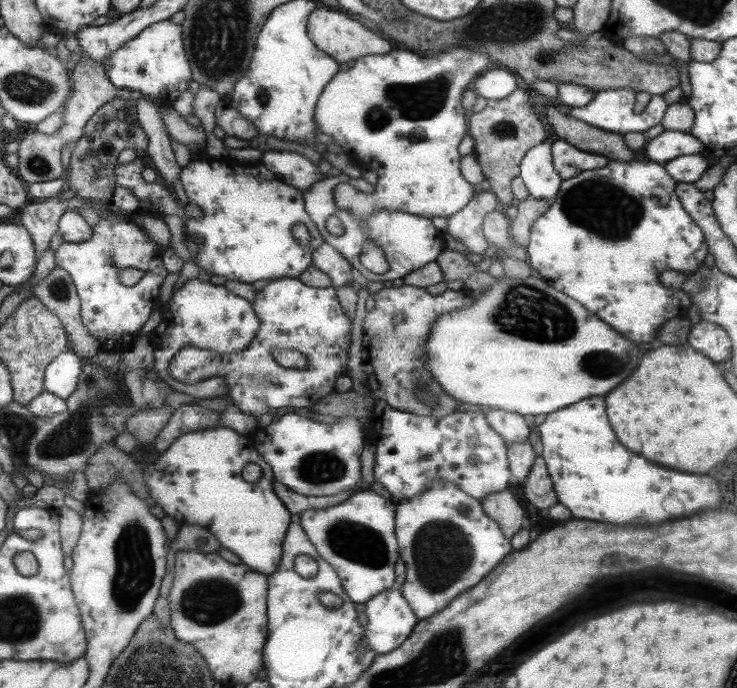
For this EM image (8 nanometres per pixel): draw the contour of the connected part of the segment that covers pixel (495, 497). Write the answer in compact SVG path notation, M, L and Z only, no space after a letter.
M508 489L484 496L481 504L488 518L492 518L500 526L506 538L512 539L516 532L527 526L526 516L518 498L516 500L516 496Z

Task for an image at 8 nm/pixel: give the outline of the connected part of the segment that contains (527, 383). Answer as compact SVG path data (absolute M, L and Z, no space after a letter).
M505 276L498 278L498 281L494 281L492 285L488 285L482 291L482 295L476 297L476 301L472 305L442 315L442 318L438 319L437 323L433 325L432 335L429 337L429 342L426 343L426 368L433 373L434 380L442 386L441 390L454 400L458 400L458 402L476 404L476 406L482 406L484 410L490 408L492 410L506 410L506 412L522 416L526 416L526 414L532 414L532 416L547 415L560 411L564 406L569 407L570 404L580 403L584 398L608 394L612 388L616 388L616 384L622 384L632 374L632 342L630 340L622 338L622 334L618 334L618 332L612 332L612 328L606 322L598 320L594 314L590 314L576 300L572 300L566 294L550 288L544 280L538 280L538 278L532 276L524 279Z

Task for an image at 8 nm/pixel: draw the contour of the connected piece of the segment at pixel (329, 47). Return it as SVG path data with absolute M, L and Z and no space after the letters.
M323 5L318 6L317 10L310 14L309 36L319 49L329 53L338 63L361 59L366 55L385 55L392 50L392 44L388 40L380 38L378 34L374 34L359 21L350 18L340 10L328 9Z

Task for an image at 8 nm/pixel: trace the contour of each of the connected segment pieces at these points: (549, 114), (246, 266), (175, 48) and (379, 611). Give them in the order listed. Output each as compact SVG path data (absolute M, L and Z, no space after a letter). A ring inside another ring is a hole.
M555 106L545 107L544 114L555 140L564 139L586 152L606 156L610 162L636 160L634 150L625 143L623 135L594 128Z
M218 158L192 160L188 165L186 165L186 167L181 169L179 183L179 188L186 204L194 204L194 206L197 206L202 211L202 218L200 218L200 220L191 217L188 218L185 222L184 233L186 239L196 242L196 244L200 246L196 258L192 258L192 260L196 265L198 265L198 267L204 270L206 274L216 274L216 276L224 276L224 278L228 278L228 280L238 280L238 282L246 282L248 284L256 282L256 280L274 280L274 278L297 279L306 268L313 265L313 252L318 248L318 246L325 242L324 238L322 238L322 235L320 235L320 232L317 230L317 225L313 222L309 214L306 213L304 192L300 189L293 188L292 185L287 185L271 169L266 168L266 165L262 163L256 163L253 165L246 163L228 165L228 163L223 159ZM296 224L304 224L308 228L308 233L310 234L310 242L308 242L308 246L300 246L300 244L294 240L294 236L292 236L292 228Z
M168 19L151 24L140 35L108 54L104 67L119 89L128 88L150 96L160 96L170 104L187 90L193 80L192 63L187 55L181 25Z
M393 588L374 596L365 606L368 624L364 627L365 638L377 654L396 650L420 622L404 594Z

